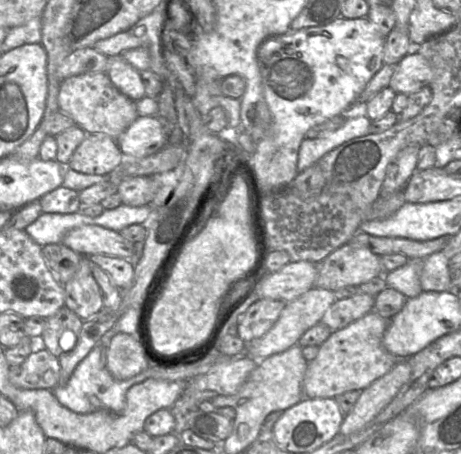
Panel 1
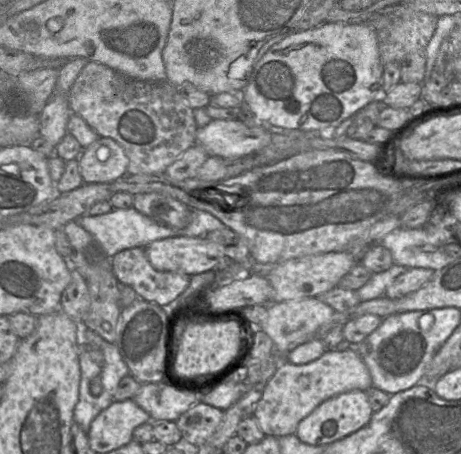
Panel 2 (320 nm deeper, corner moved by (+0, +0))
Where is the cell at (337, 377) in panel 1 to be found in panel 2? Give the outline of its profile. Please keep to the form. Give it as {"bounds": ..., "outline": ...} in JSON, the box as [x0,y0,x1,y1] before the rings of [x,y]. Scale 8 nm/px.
{"bounds":[253,347,372,436],"outline":[[[355,347],[345,351],[326,350],[320,358],[307,364],[284,361],[266,384],[253,417],[266,436],[292,435],[299,423],[323,402],[341,393],[367,391],[372,386],[370,372]]]}

